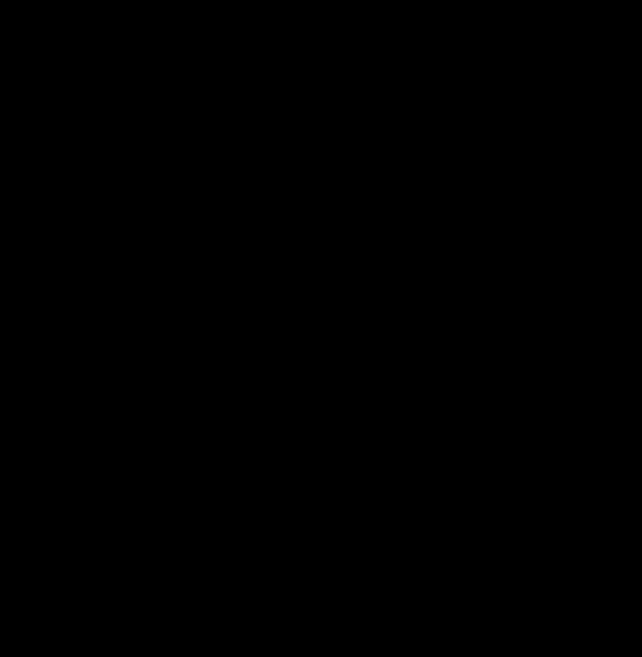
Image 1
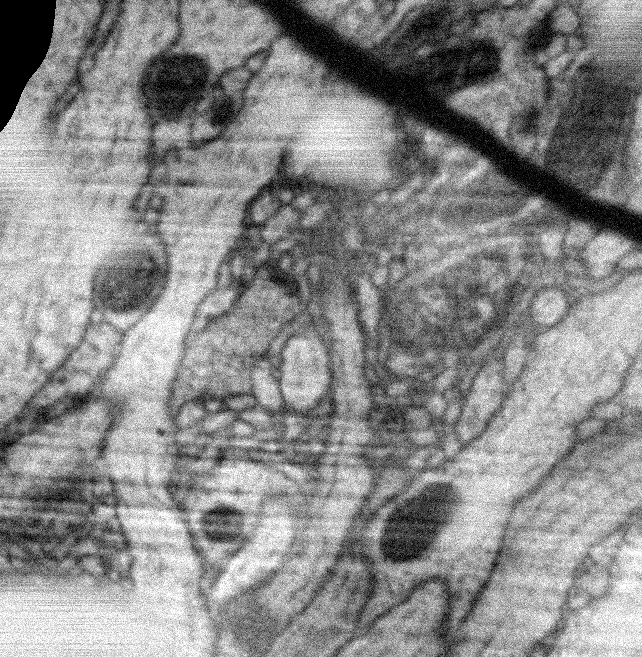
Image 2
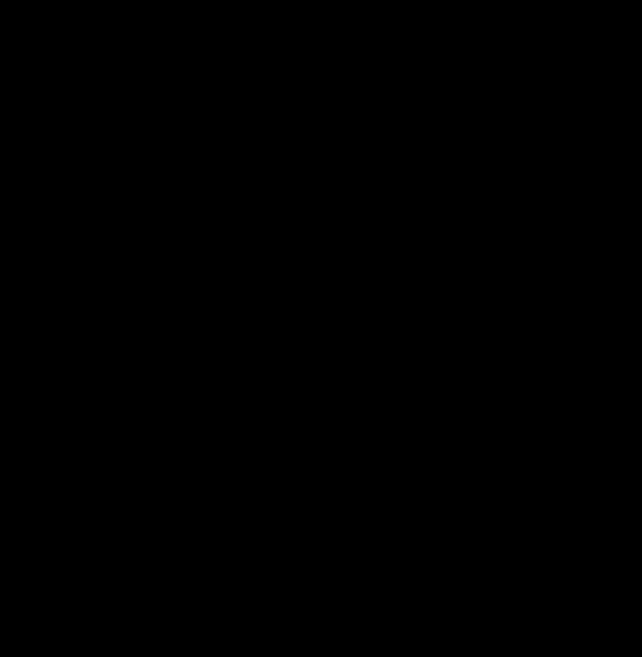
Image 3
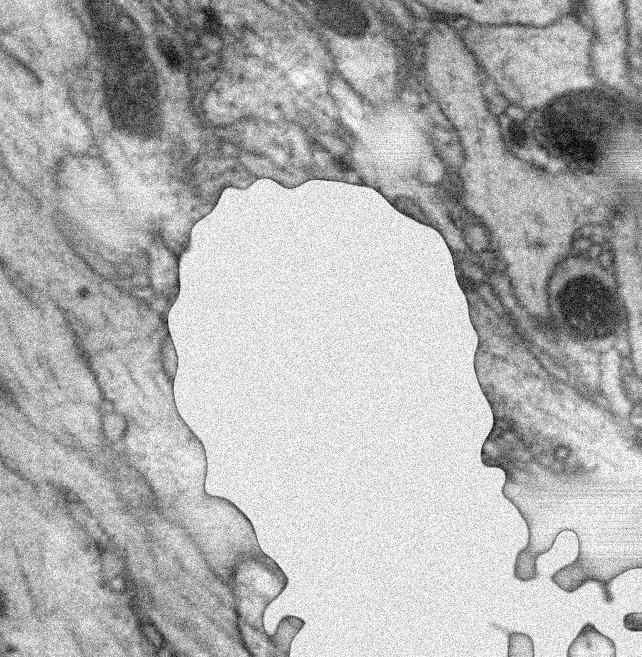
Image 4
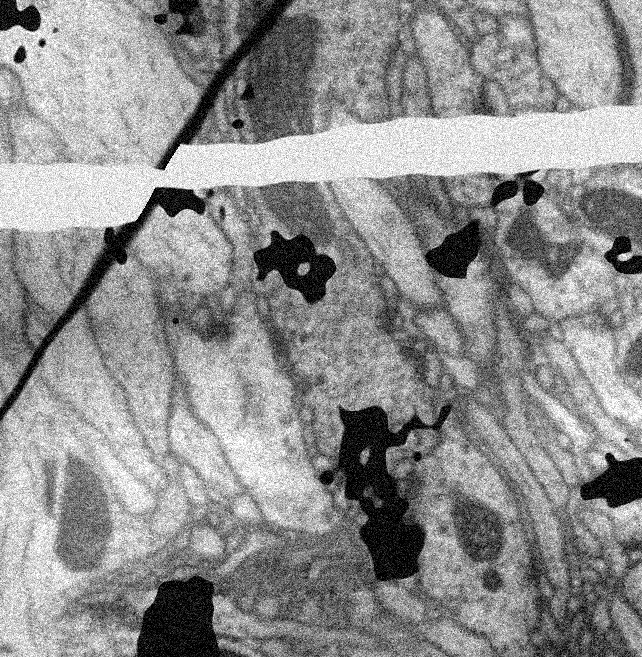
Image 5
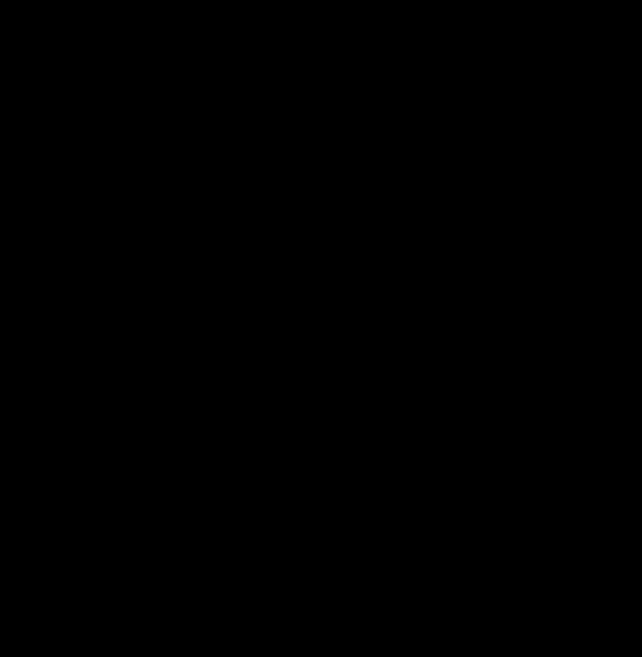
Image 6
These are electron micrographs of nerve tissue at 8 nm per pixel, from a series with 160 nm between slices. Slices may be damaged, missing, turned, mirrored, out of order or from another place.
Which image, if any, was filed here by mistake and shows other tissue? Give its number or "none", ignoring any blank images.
none

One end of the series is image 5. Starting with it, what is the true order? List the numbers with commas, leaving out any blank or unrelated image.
5, 2, 4

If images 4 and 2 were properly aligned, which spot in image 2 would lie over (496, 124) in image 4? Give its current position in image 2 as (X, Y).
(259, 84)

